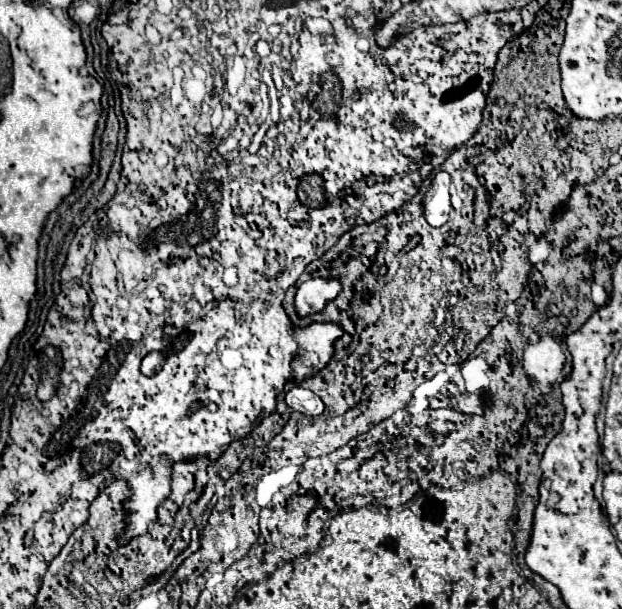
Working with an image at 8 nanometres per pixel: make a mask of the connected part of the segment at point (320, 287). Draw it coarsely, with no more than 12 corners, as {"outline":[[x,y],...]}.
{"outline":[[309,279],[299,285],[295,309],[317,313],[341,291],[337,279]]}

